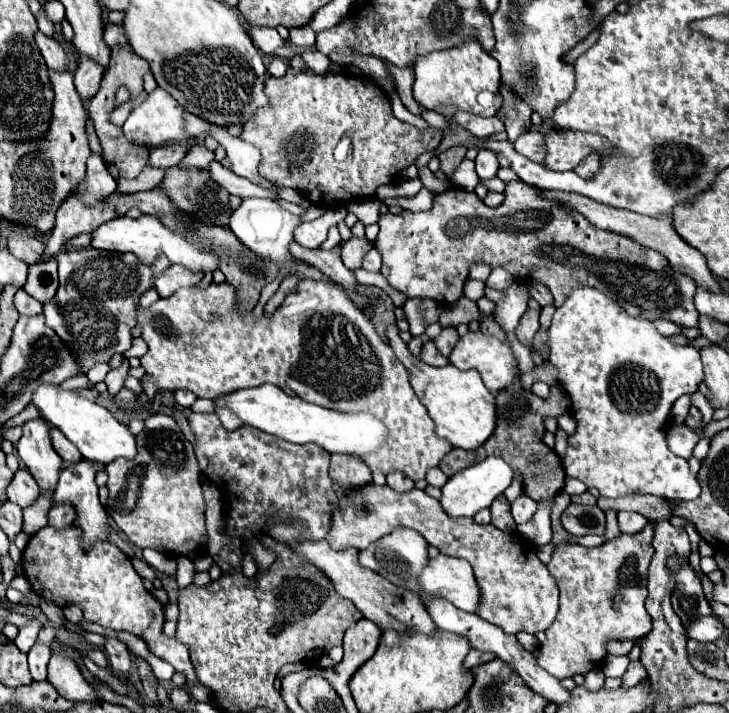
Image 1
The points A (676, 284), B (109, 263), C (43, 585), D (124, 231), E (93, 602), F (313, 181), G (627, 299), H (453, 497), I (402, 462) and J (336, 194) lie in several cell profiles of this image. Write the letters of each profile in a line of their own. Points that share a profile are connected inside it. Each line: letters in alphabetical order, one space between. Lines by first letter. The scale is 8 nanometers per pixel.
A G
B
C E
D
F J
H
I

